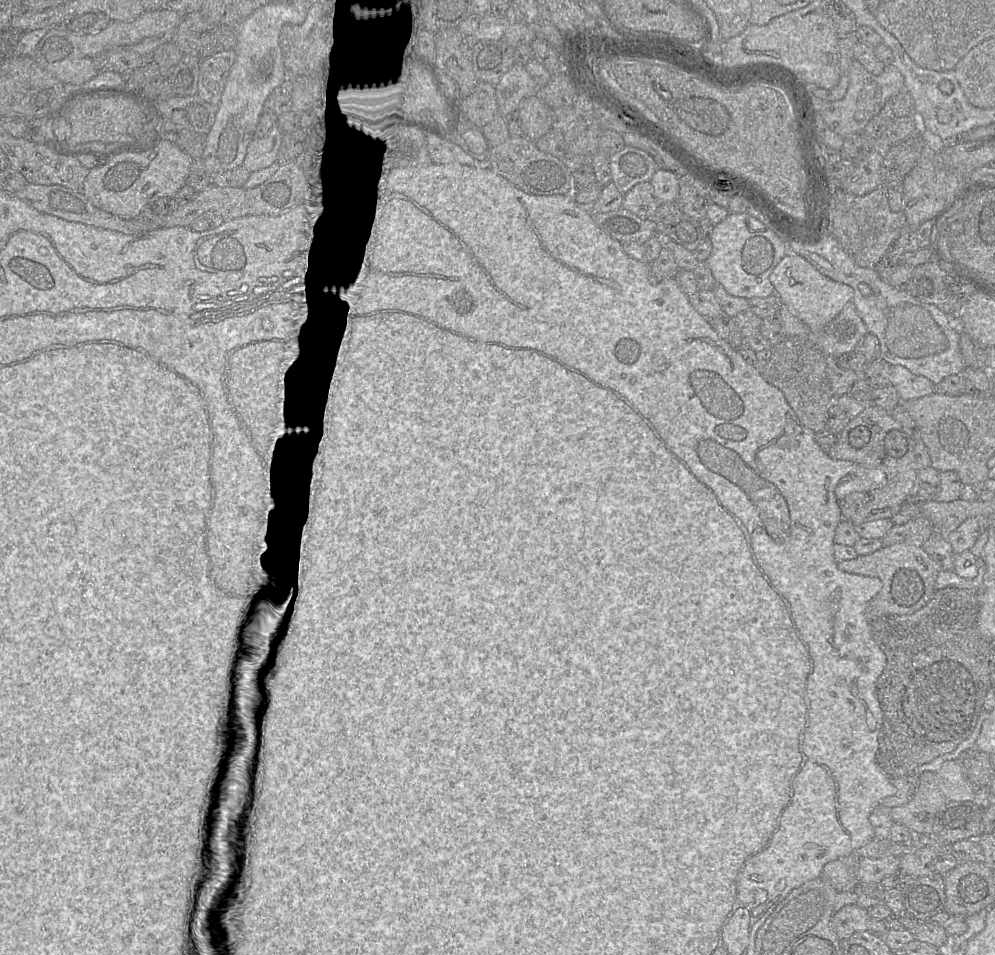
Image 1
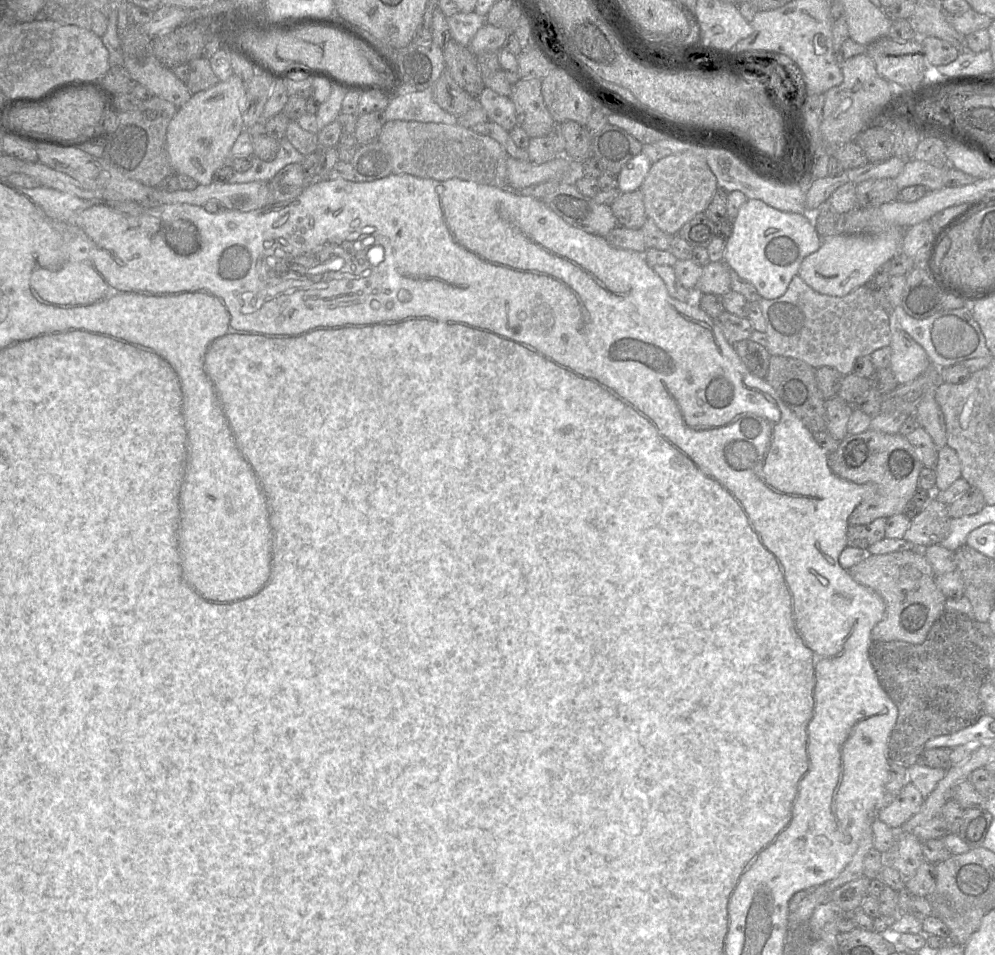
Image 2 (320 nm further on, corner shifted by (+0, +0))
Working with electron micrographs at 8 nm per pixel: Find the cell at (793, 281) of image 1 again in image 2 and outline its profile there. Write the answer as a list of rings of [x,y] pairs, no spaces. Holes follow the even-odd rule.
[[[892,227],[878,234],[836,234],[823,238],[819,249],[804,258],[797,275],[820,294],[846,296],[866,285],[875,271],[901,250],[905,229]]]

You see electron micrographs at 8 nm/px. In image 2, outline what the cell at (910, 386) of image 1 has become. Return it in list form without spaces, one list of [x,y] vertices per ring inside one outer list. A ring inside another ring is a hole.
[[[893,325],[889,368],[898,384],[906,384],[926,371],[931,365],[925,350],[899,325]]]

